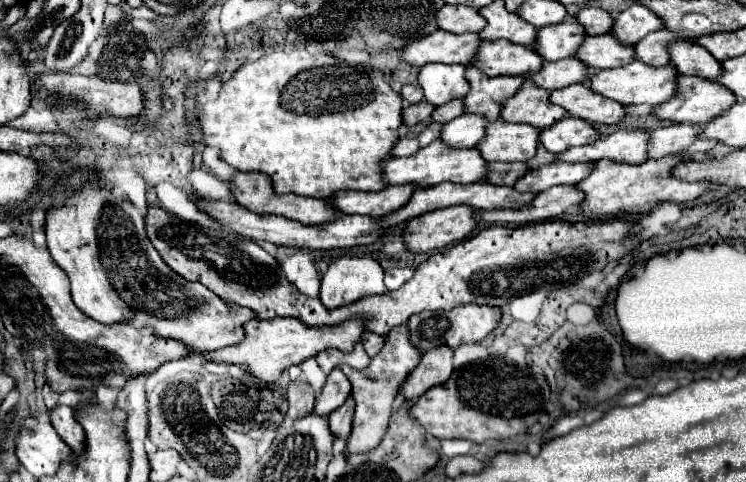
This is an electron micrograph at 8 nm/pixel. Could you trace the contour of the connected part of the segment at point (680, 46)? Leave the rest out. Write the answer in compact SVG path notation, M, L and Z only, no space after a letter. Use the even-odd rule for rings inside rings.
M670 42L668 44L668 56L670 64L686 76L700 76L708 80L716 80L722 74L722 68L706 48L692 44L692 42Z

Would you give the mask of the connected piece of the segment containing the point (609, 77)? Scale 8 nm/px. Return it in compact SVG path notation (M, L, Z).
M634 60L634 64L626 64L622 68L614 68L614 70L602 70L590 76L590 88L592 92L620 102L620 104L648 104L648 106L658 106L666 100L670 100L676 92L676 70L668 64L664 68L654 68L648 64L642 64L638 60Z

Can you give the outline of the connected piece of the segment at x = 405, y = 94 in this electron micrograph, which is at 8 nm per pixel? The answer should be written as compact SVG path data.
M412 84L402 86L400 96L404 98L406 104L418 104L418 102L422 102L422 98L424 98L424 96L422 96L422 88L420 88L420 86L412 86Z

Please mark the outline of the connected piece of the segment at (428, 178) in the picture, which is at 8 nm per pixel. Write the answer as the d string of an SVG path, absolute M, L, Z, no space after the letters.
M434 140L426 148L420 148L416 154L406 158L388 158L382 162L382 174L388 184L414 184L416 188L436 186L440 182L454 184L472 184L484 180L486 160L476 148L448 148L442 140Z

